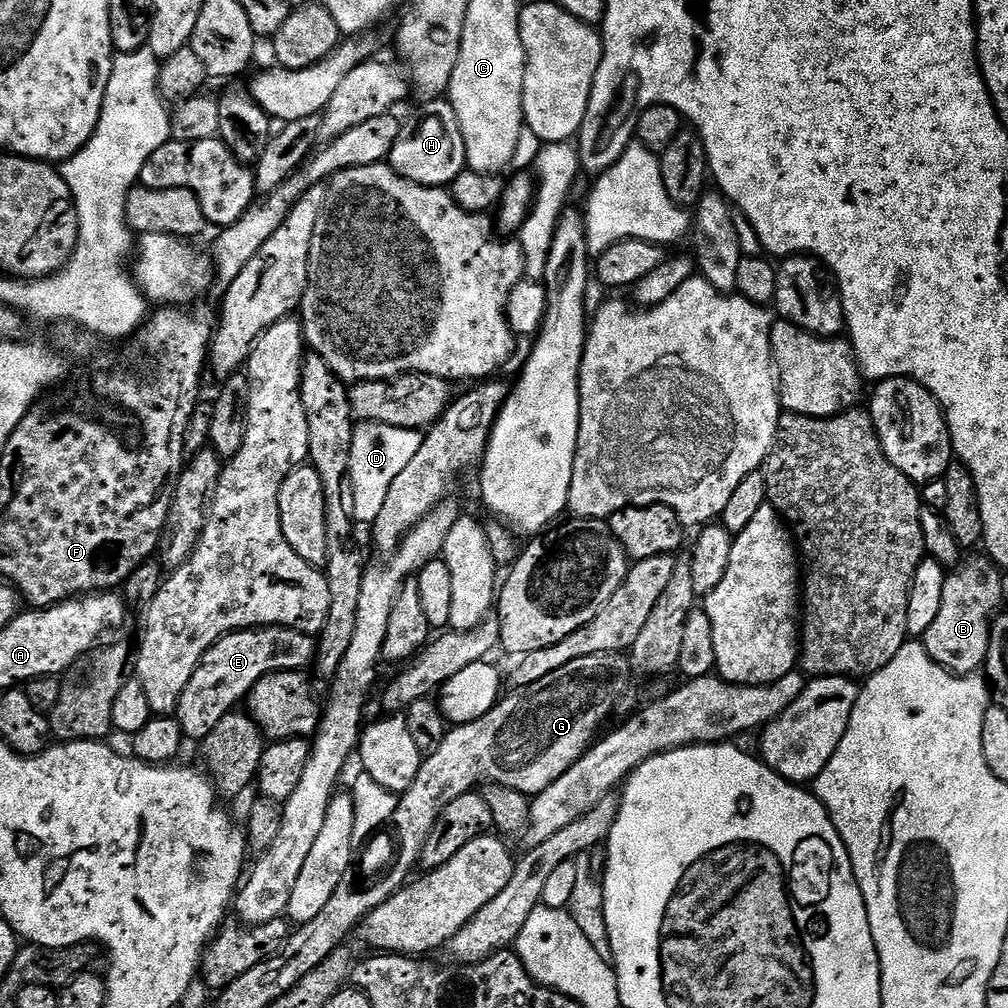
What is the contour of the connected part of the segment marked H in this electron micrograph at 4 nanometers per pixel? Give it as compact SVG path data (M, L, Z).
M447 99L429 100L424 108L409 124L400 129L398 142L388 155L387 163L403 180L418 182L422 186L443 188L453 184L456 178L465 172L466 142L462 136L462 126L458 126L458 114L454 114Z

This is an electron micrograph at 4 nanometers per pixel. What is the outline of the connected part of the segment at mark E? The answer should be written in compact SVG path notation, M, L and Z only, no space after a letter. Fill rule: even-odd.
M253 628L251 630L241 630L239 632L229 632L227 636L216 643L209 652L202 658L200 665L194 670L190 682L186 682L186 690L182 690L180 704L176 708L175 719L179 720L180 728L189 741L203 742L226 718L226 714L237 707L236 704L245 699L263 676L270 675L271 672L298 672L308 667L316 658L316 640L309 633L296 632L293 628Z

